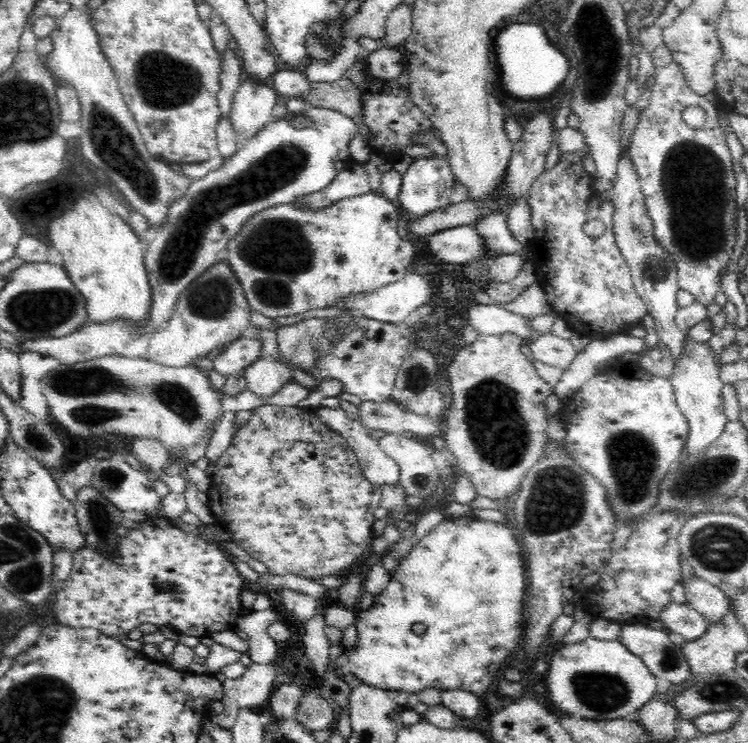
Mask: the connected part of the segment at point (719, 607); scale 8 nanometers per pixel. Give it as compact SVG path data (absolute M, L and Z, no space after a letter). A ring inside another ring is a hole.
M698 576L681 584L686 592L686 604L698 611L709 624L723 620L728 612L729 598L720 588Z

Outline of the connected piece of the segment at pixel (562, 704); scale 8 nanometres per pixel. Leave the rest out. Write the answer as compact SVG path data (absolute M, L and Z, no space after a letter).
M589 636L579 643L568 644L555 653L546 676L548 694L554 706L571 716L599 721L629 718L656 694L655 676L648 671L642 659L632 655L618 639L596 640Z

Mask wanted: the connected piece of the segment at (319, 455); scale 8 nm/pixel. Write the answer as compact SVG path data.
M270 404L256 408L247 424L236 431L232 438L232 446L218 458L216 474L210 477L211 485L207 493L211 517L216 523L228 529L233 535L233 541L242 547L252 559L264 563L272 574L278 574L278 576L296 574L296 576L312 580L324 578L324 576L334 576L354 565L357 559L365 557L365 553L371 551L371 542L374 539L372 532L375 522L374 512L376 512L376 508L380 507L381 487L372 484L364 477L359 465L359 458L355 455L352 447L343 436L334 432L319 419L316 410L302 411L297 406L280 407Z

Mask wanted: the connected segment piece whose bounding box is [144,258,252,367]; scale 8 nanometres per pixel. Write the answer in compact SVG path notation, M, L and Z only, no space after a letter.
M223 258L179 294L169 326L152 335L144 358L170 367L188 366L198 358L208 356L218 346L242 337L242 333L251 326L251 312L238 277Z

